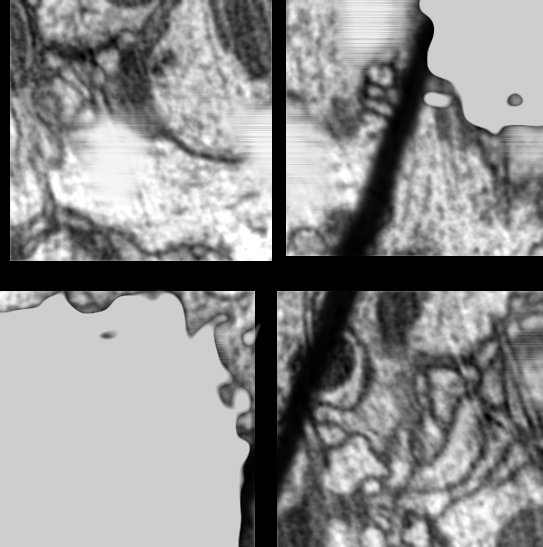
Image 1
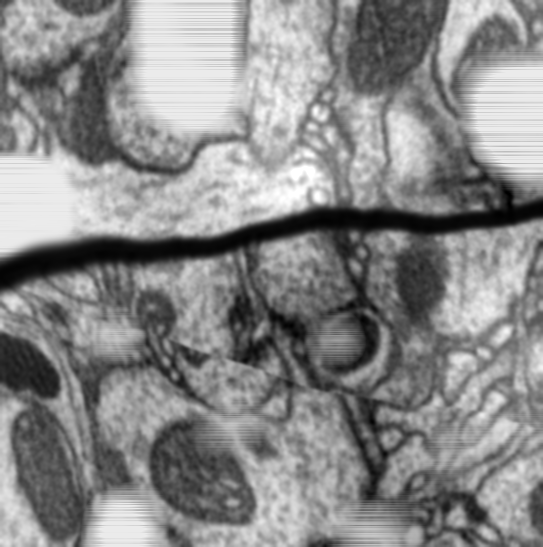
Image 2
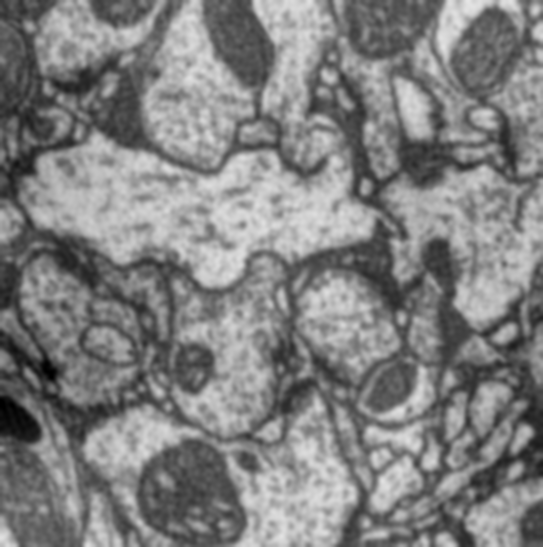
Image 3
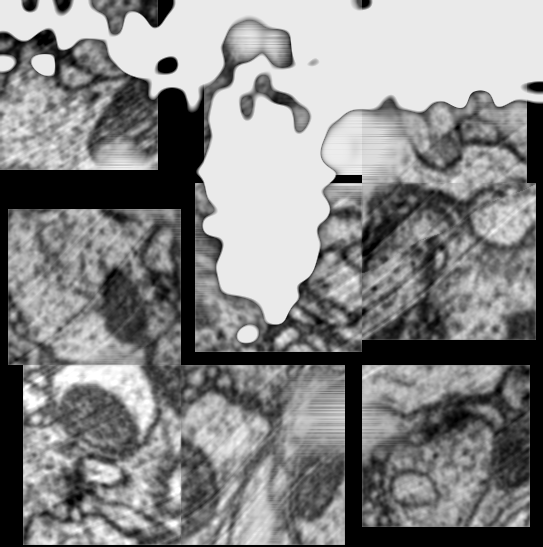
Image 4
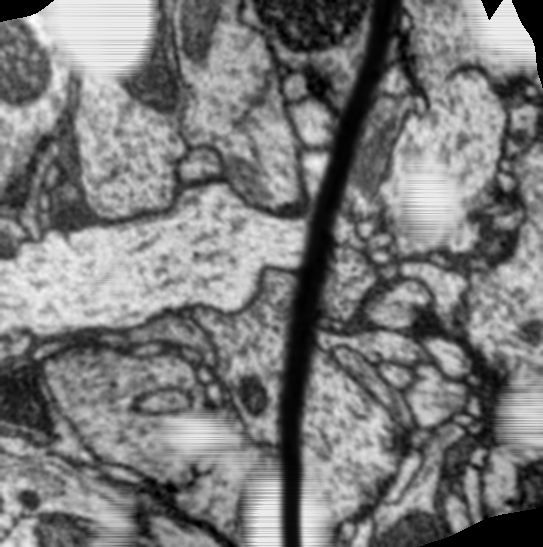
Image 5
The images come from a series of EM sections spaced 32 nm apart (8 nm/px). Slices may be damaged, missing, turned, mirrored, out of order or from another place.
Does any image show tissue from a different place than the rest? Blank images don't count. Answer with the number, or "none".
none

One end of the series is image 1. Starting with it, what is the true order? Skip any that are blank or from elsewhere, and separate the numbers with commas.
1, 2, 3, 4, 5

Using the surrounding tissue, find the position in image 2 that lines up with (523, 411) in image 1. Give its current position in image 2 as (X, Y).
(526, 381)

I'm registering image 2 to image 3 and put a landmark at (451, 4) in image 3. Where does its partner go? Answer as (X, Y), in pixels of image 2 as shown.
(452, 23)

